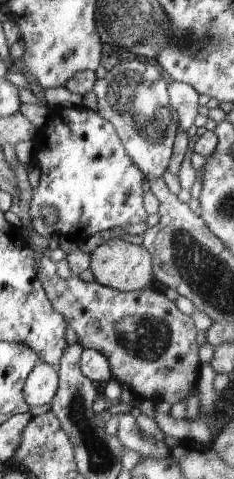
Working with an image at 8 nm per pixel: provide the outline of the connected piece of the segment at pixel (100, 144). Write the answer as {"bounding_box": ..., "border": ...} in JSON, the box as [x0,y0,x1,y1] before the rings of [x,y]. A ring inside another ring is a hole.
{"bounding_box":[29,106,149,242],"border":[[[84,106],[58,107],[52,110],[50,119],[40,132],[45,138],[46,150],[35,151],[33,155],[42,170],[42,178],[33,192],[29,211],[32,228],[36,233],[47,240],[61,235],[68,240],[84,242],[98,232],[146,221],[149,214],[144,208],[143,194],[145,192],[142,188],[146,176],[128,156],[110,121],[103,119],[97,111]],[[43,206],[53,206],[57,210],[58,220],[53,225],[44,224],[40,216]]]}

